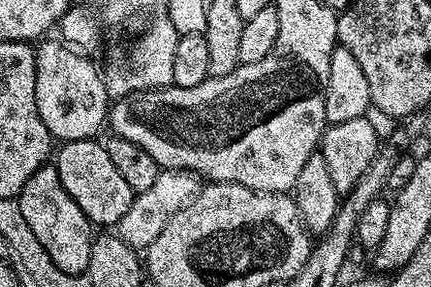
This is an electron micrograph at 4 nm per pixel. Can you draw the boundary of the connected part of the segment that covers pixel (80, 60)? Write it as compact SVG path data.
M43 40L36 49L36 107L40 111L40 119L44 119L44 127L48 127L55 142L97 138L98 128L101 125L103 128L108 121L107 78L104 79L98 74L98 69L90 62L93 60L89 56L83 55L61 40L50 40Z

